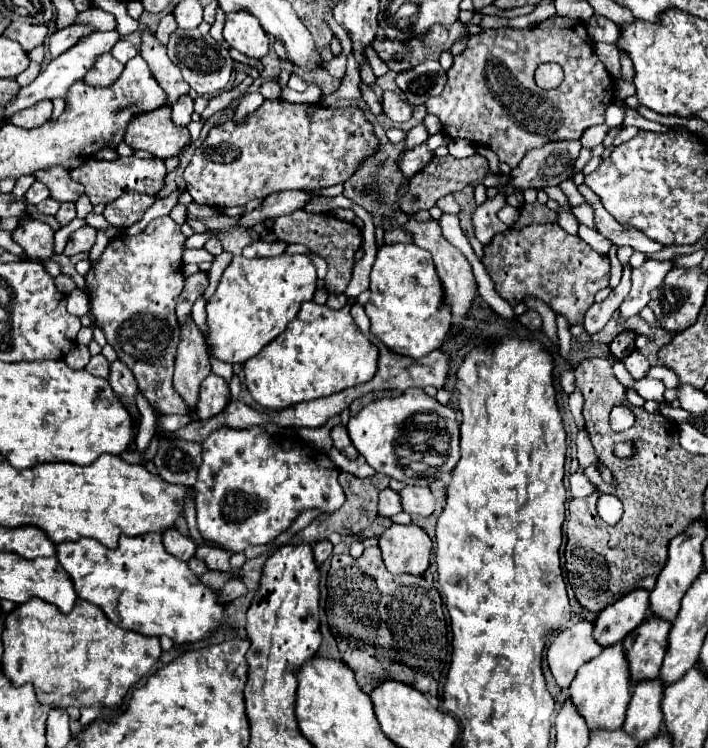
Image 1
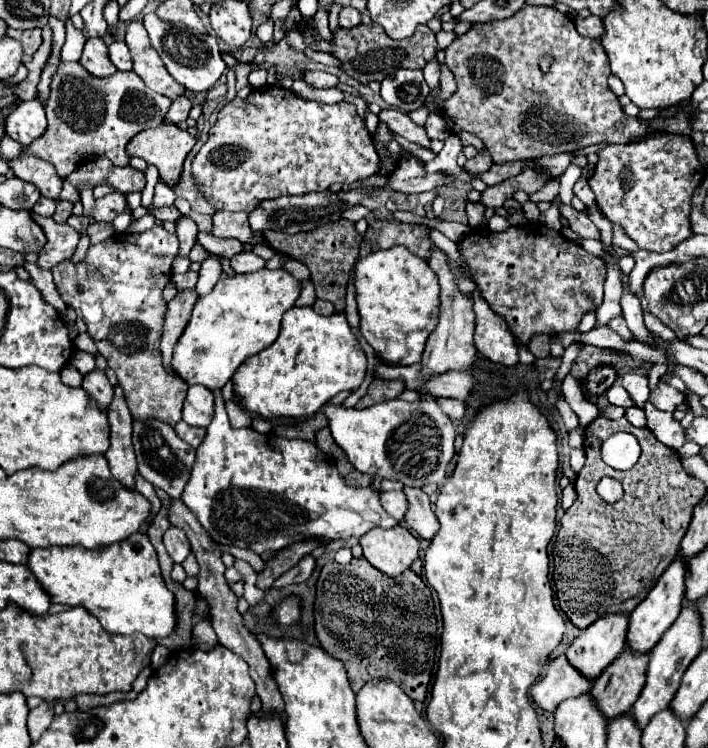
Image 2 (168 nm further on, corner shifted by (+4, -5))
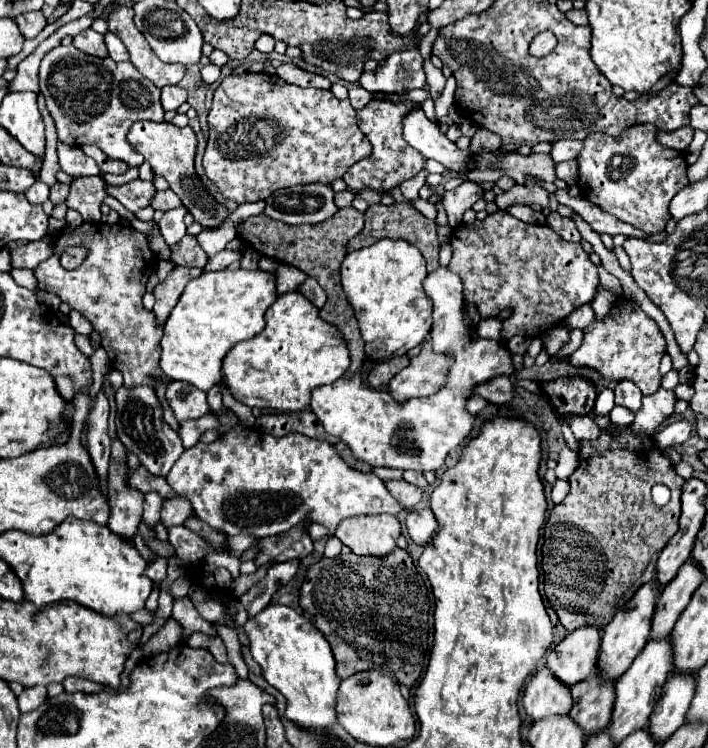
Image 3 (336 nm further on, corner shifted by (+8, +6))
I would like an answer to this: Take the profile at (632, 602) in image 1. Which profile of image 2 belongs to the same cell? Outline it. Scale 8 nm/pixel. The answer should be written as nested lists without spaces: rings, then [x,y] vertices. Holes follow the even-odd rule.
[[[605,614],[573,640],[565,656],[587,678],[599,676],[603,668],[607,668],[607,664],[611,664],[611,660],[615,660],[615,656],[619,656],[619,652],[625,650],[627,628],[629,614]]]

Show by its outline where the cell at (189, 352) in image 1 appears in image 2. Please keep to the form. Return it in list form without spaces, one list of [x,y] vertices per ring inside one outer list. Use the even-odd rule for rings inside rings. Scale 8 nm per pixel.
[[[179,292],[171,302],[169,302],[169,310],[165,316],[165,326],[163,326],[163,336],[161,336],[161,354],[163,354],[163,368],[169,374],[173,372],[171,360],[173,360],[173,350],[183,334],[183,330],[187,328],[191,310],[197,302],[197,292]]]

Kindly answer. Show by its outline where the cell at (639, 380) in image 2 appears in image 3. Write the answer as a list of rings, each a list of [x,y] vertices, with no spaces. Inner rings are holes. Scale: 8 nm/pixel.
[[[621,381],[615,385],[615,405],[621,405],[633,413],[641,409],[641,393],[635,389],[635,383],[631,381]]]

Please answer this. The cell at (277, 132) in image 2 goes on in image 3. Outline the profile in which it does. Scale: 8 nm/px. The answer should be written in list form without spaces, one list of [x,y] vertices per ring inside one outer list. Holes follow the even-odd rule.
[[[241,73],[223,79],[213,97],[209,111],[209,141],[203,155],[203,167],[207,177],[221,189],[221,193],[237,203],[267,199],[277,189],[325,183],[335,179],[361,159],[371,155],[369,139],[357,129],[355,109],[349,99],[337,99],[331,91],[303,89],[283,81],[279,75],[265,73]]]

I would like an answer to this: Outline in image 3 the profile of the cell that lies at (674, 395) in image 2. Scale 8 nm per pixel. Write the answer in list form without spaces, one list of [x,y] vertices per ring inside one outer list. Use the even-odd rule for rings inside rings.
[[[617,297],[607,317],[595,319],[589,327],[583,329],[583,343],[567,357],[567,361],[571,367],[595,369],[605,381],[633,381],[643,395],[653,395],[661,387],[659,361],[663,355],[665,339],[657,323],[647,317],[631,299]]]

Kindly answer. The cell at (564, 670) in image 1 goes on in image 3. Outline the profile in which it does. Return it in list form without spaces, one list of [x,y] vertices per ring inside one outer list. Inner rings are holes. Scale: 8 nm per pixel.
[[[541,669],[525,687],[521,703],[533,721],[567,715],[571,711],[571,691],[565,685],[559,685],[559,681],[555,681],[547,669]]]

